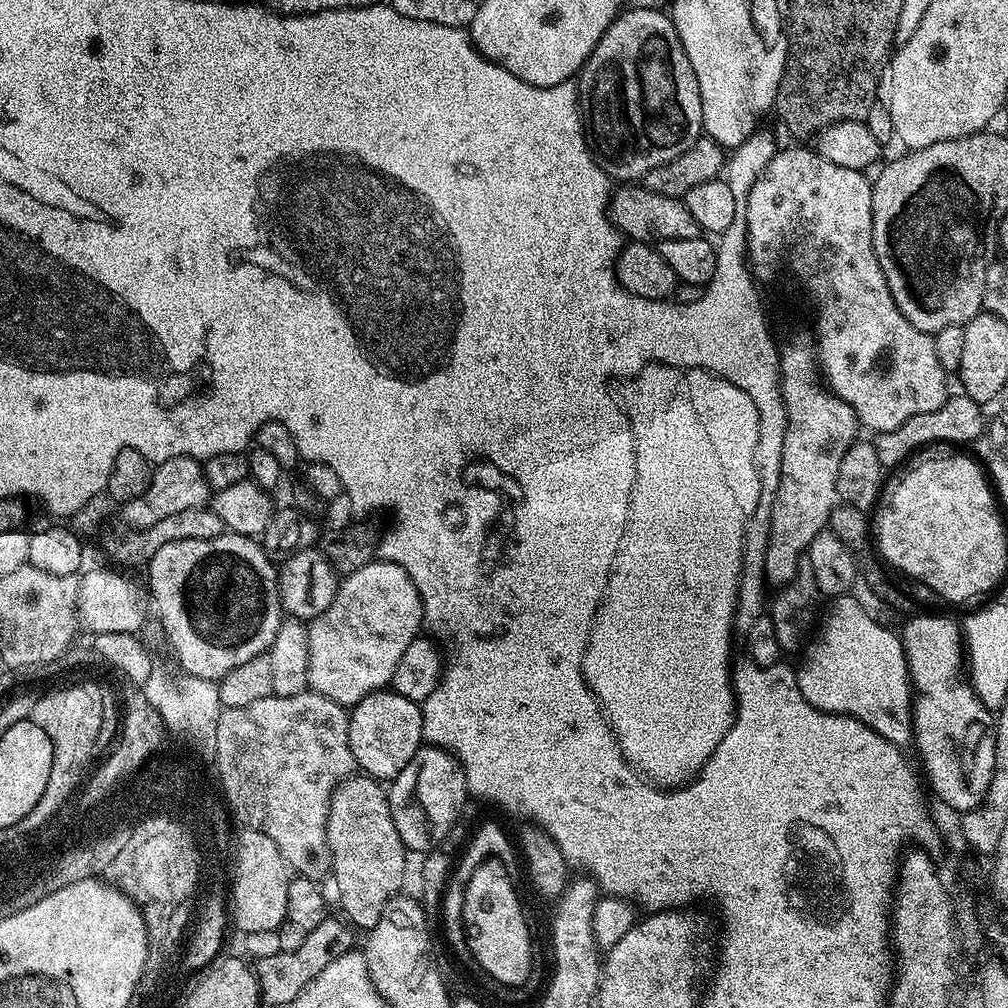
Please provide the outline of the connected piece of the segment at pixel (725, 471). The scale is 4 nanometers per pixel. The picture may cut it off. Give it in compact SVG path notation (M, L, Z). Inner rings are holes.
M686 368L680 371L680 384L684 384L684 396L688 402L700 400L700 404L708 402L710 406L720 404L720 460L718 460L718 476L720 484L728 488L728 496L732 496L732 504L736 504L736 512L740 512L740 533L746 534L746 526L754 514L760 501L760 470L756 467L756 447L758 446L758 406L750 402L750 394L746 390L738 390L721 376L706 372L703 368Z

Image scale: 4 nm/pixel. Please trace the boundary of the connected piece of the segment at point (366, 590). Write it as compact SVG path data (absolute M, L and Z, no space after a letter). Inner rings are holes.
M376 558L371 564L362 566L362 570L354 570L354 574L339 581L339 588L330 606L307 625L308 658L318 658L318 665L312 669L317 677L313 691L339 704L351 706L371 692L387 689L406 646L418 639L423 624L424 611L420 595L402 566Z

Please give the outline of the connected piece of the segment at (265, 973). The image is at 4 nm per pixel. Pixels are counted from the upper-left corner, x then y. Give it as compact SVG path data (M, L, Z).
M326 918L317 928L305 931L302 946L298 946L296 952L281 951L270 954L270 958L255 961L254 971L260 983L263 1003L282 1006L286 1002L294 1002L294 998L298 998L298 994L302 994L302 990L310 986L310 982L314 982L314 978L318 978L318 974L322 974L322 970L326 970L334 958L342 958L342 954L353 951L352 935L353 929L343 919Z

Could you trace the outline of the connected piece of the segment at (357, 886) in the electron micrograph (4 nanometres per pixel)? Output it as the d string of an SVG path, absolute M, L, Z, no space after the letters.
M353 774L339 784L330 798L326 838L330 876L336 879L343 919L356 930L374 927L389 902L403 889L400 887L404 884L406 857L406 849L394 826L381 781L363 774Z

